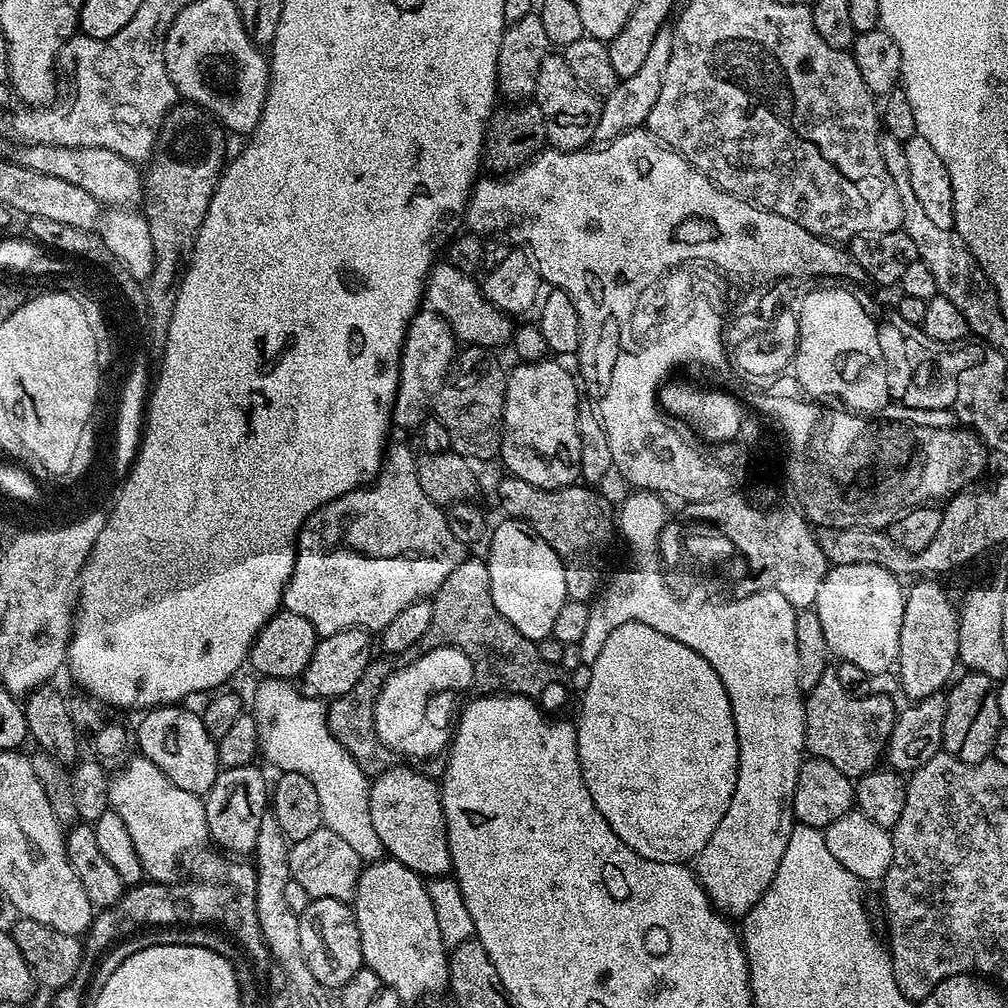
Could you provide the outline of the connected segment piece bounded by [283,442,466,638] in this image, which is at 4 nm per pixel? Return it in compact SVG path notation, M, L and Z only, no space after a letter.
M400 442L387 449L384 463L376 479L363 488L355 488L352 492L342 494L334 498L329 504L322 505L317 512L308 515L307 522L302 526L299 536L296 537L296 561L292 577L288 579L288 585L284 591L283 607L294 614L302 614L310 626L314 626L317 637L323 638L330 634L338 634L338 630L347 628L367 628L369 630L383 630L406 606L410 606L415 600L426 600L435 597L436 591L458 570L458 566L466 558L466 545L454 534L450 534L450 526L446 522L446 512L441 505L434 503L424 496L422 482L418 482L418 470L416 469L417 453L408 448L407 443Z

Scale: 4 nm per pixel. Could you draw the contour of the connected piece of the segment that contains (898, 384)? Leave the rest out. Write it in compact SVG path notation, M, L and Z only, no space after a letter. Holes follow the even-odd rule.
M900 317L882 322L878 327L878 342L882 352L882 367L886 371L887 390L890 394L905 392L904 402L912 408L946 410L955 407L960 380L969 370L971 359L961 343L938 344L924 333L912 332L912 325ZM898 358L898 360L896 360Z

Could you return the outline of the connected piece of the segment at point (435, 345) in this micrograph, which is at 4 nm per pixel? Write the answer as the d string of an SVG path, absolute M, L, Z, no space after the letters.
M421 310L408 324L408 333L404 339L404 349L400 355L400 388L396 391L396 401L392 407L395 427L415 429L423 425L430 401L440 391L448 379L449 371L458 353L456 335L437 312Z

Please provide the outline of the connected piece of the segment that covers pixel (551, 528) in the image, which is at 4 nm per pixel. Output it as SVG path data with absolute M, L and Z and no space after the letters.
M508 474L496 488L496 496L507 515L514 520L526 522L558 554L568 569L566 590L569 599L589 603L604 588L608 572L608 558L618 538L616 510L601 491L575 484L566 488L539 488L522 482L522 478Z

